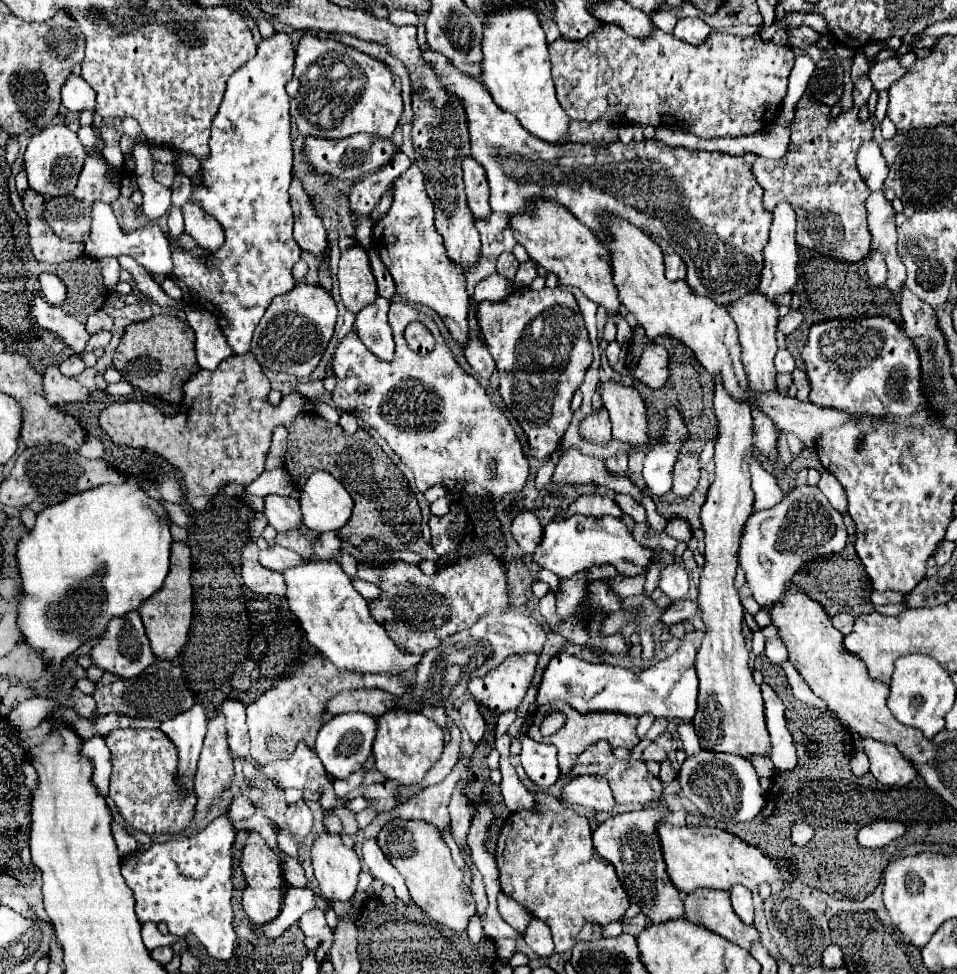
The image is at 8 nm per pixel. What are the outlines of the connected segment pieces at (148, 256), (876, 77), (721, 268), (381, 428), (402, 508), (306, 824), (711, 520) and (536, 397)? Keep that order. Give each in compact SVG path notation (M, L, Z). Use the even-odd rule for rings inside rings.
M96 201L92 203L92 227L90 227L90 237L86 241L86 253L92 255L94 259L102 257L120 257L120 255L130 255L136 259L150 275L158 277L172 277L172 251L168 245L166 235L160 231L156 223L144 223L138 227L138 231L124 233L116 221L116 215L108 203Z
M886 59L886 61L876 61L866 77L872 81L874 91L882 91L888 89L888 85L892 85L892 81L902 77L904 73L906 69L898 65L898 59Z
M432 51L424 53L424 59L430 61L442 81L442 85L460 97L466 115L468 115L468 131L472 145L472 159L476 159L488 177L490 187L490 205L492 211L504 211L510 215L524 213L536 201L556 201L566 207L582 225L590 227L594 233L604 233L604 223L600 223L602 215L620 217L644 233L648 233L664 253L678 253L686 267L686 281L704 297L720 301L720 305L730 305L744 295L750 295L758 289L764 255L762 249L768 243L772 213L764 211L762 205L762 189L752 175L752 167L744 163L738 155L728 155L722 151L698 151L686 147L670 147L658 139L642 139L630 141L624 145L622 141L614 141L610 145L574 145L568 143L564 147L548 145L538 137L532 137L510 113L504 113L490 97L488 89L478 79L462 75L454 69L442 55ZM672 225L678 227L678 237L672 231Z
M392 301L388 321L390 321L390 327L394 333L394 343L396 343L396 353L390 363L374 357L364 347L364 343L358 339L358 335L354 331L350 331L344 337L344 341L338 345L338 351L334 355L334 373L338 377L338 385L332 393L334 403L344 411L356 413L358 407L352 399L352 393L360 385L370 387L372 409L362 411L362 415L368 415L368 425L374 431L378 431L378 435L386 439L386 443L398 455L398 459L406 467L412 469L412 473L416 477L416 487L422 493L434 485L442 485L450 495L456 495L456 497L484 497L484 499L496 501L512 491L522 491L522 487L526 485L526 477L528 477L528 461L522 453L522 445L520 445L510 421L488 399L484 387L472 375L468 375L464 369L460 369L460 365L454 361L452 353L448 351L432 317L418 313L414 307L410 307L406 303ZM412 321L420 321L424 327L428 327L436 339L434 349L426 357L410 351L410 347L404 339L404 329Z
M302 413L298 421L288 425L284 469L292 477L310 477L324 469L346 487L354 499L354 511L350 521L338 531L344 543L360 547L366 541L380 541L388 549L406 549L416 541L422 521L416 495L408 487L402 471L388 457L384 441L376 433L364 429L364 425L358 427L354 435L346 435L340 425L332 425L316 413Z
M304 801L292 803L286 809L286 823L296 839L304 839L312 829L312 811Z
M720 375L714 377L714 413L716 413L716 445L714 463L716 479L710 485L706 503L700 513L702 529L706 533L704 569L700 575L698 605L702 609L702 619L706 623L706 635L702 647L696 655L696 673L700 681L698 691L698 711L694 715L694 729L700 737L702 749L716 749L726 753L736 753L750 757L756 753L770 755L770 737L764 721L764 703L760 687L752 679L748 665L748 649L742 635L744 607L740 605L738 593L734 589L736 575L736 545L740 539L740 529L744 521L754 511L754 491L750 487L750 463L754 459L752 447L752 415L746 399L734 399L722 385Z
M518 287L512 289L512 293L502 301L480 301L476 317L480 331L486 339L488 351L494 357L500 373L500 395L510 413L520 423L530 445L530 455L538 461L548 461L558 449L562 435L566 433L572 421L572 395L580 387L588 367L592 365L592 347L578 303L574 295L562 287L544 291L534 291L532 287Z

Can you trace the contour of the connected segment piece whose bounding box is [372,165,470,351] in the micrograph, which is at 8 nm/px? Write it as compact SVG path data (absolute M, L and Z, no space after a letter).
M412 165L406 173L402 173L394 181L392 209L388 209L388 213L374 223L372 241L396 283L396 293L404 297L406 303L422 303L434 309L442 317L452 339L464 351L470 341L468 335L470 299L466 293L464 269L452 263L444 249L444 239L440 237L440 233L436 233L434 205L426 195L424 175L420 173L418 165Z

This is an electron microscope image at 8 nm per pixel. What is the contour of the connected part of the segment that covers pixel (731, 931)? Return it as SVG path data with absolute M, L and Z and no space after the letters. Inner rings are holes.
M698 889L696 893L688 893L684 899L684 911L688 921L702 923L706 929L744 949L750 949L760 941L760 931L754 925L740 921L740 917L734 913L728 891Z

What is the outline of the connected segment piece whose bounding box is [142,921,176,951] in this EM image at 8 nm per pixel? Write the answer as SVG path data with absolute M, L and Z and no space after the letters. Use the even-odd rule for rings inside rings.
M146 921L142 923L142 939L146 943L146 947L152 951L156 947L162 947L162 945L174 945L174 935L162 935L156 927L156 923L152 921Z

